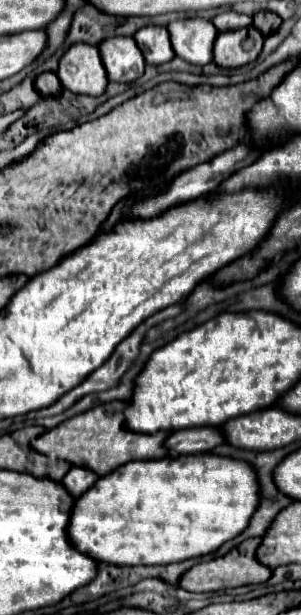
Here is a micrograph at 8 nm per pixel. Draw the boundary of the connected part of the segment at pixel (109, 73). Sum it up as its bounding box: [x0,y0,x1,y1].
[100,37,144,83]

